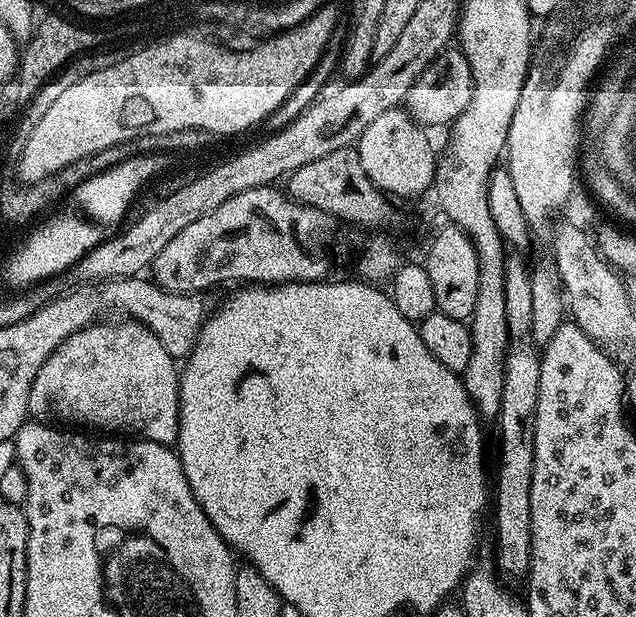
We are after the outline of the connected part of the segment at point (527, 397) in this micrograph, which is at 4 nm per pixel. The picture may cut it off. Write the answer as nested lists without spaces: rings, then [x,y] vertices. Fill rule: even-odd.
[[[509,257],[504,263],[508,355],[504,357],[504,392],[498,415],[500,472],[496,478],[494,476],[497,562],[495,565],[505,579],[520,578],[520,580],[527,579],[528,567],[532,564],[530,480],[534,476],[534,420],[538,408],[540,357],[542,355],[532,335],[534,311],[530,300],[531,287],[530,266],[527,266],[520,258]]]

